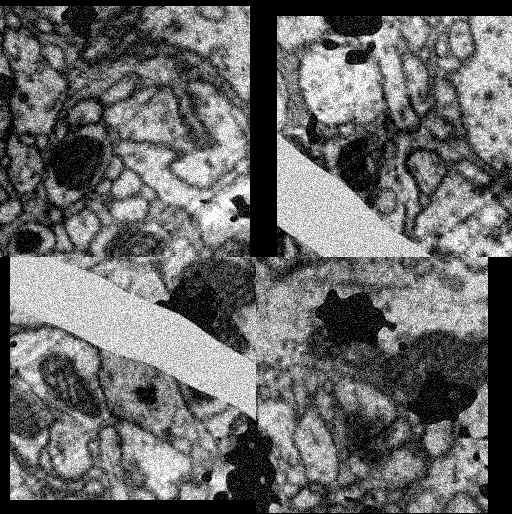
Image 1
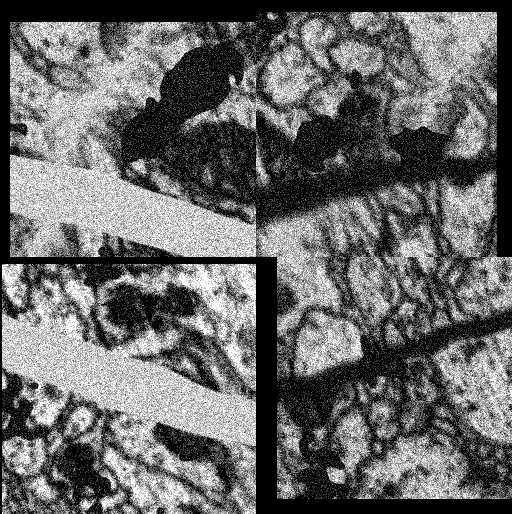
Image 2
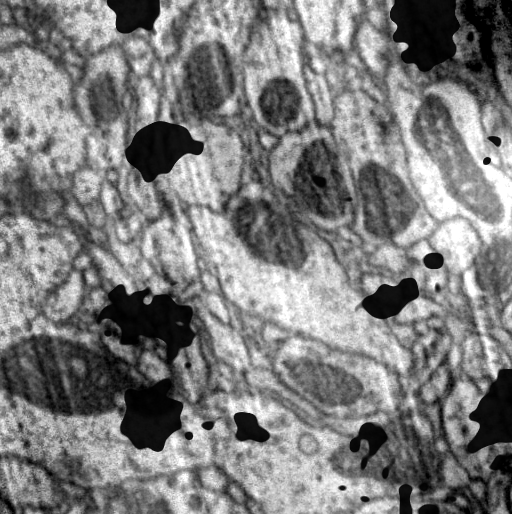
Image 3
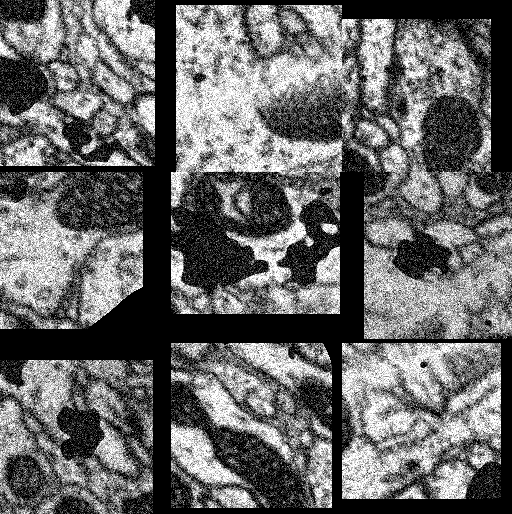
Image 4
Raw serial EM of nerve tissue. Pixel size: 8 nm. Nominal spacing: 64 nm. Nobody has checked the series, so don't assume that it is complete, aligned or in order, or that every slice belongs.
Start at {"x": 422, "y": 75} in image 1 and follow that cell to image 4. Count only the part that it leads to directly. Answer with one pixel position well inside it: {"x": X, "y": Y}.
{"x": 121, "y": 91}

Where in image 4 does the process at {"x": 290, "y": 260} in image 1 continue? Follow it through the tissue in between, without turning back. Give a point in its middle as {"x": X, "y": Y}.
{"x": 481, "y": 457}

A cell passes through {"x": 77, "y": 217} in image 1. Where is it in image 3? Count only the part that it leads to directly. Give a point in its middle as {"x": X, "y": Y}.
{"x": 430, "y": 274}

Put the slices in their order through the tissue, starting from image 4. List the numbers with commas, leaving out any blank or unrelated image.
4, 3, 2, 1

